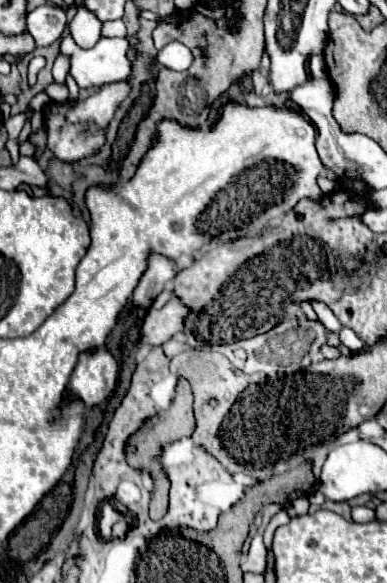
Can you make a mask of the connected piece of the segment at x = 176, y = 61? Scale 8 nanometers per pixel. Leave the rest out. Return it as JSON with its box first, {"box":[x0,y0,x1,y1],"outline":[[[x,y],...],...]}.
{"box":[158,42,194,70],"outline":[[[170,42],[166,44],[160,54],[158,54],[160,62],[166,66],[166,68],[172,68],[172,70],[188,70],[194,62],[194,56],[192,56],[192,50],[188,46],[184,46],[182,42]]]}

